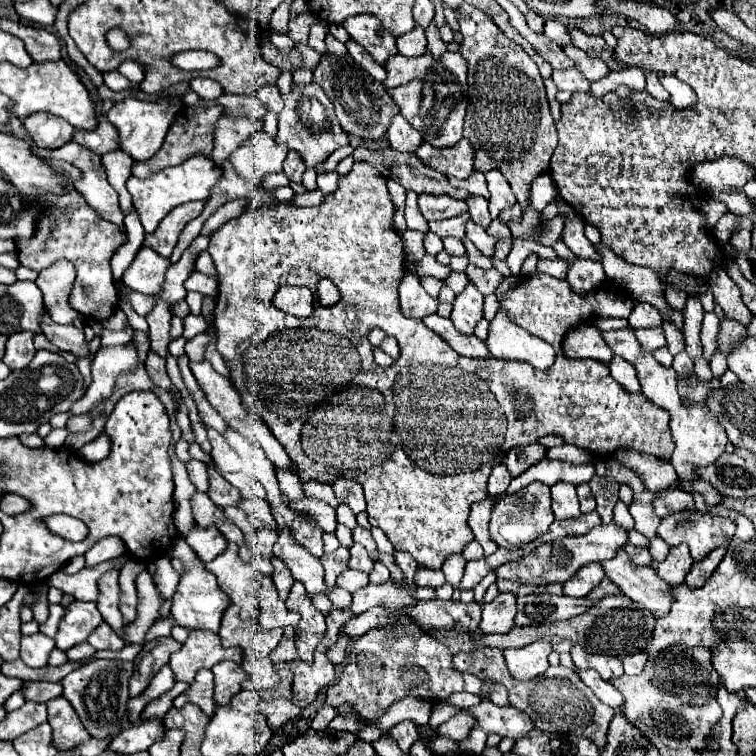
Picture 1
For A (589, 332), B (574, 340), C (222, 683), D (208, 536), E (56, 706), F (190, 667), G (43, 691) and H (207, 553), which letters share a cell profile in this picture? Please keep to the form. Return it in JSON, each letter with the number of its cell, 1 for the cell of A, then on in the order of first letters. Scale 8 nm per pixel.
{"A":1,"B":1,"C":2,"D":3,"E":4,"F":5,"G":6,"H":3}

